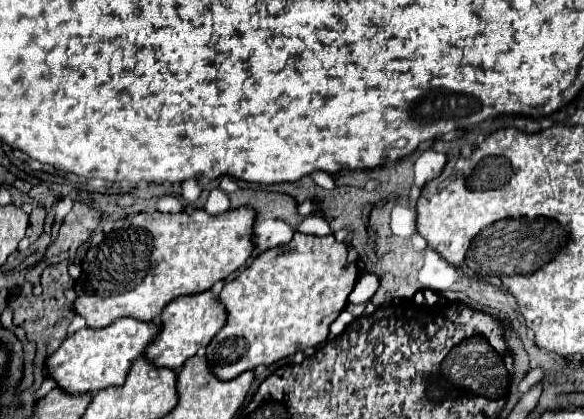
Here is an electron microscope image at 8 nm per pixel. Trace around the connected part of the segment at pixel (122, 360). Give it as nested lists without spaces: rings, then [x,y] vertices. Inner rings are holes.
[[[117,319],[107,329],[91,329],[85,327],[73,335],[69,335],[61,347],[47,357],[47,369],[49,375],[59,383],[61,389],[67,393],[85,393],[85,391],[101,391],[105,387],[123,385],[127,371],[131,363],[145,353],[149,343],[155,339],[155,335],[161,333],[161,325],[149,321],[137,321],[137,319]]]

